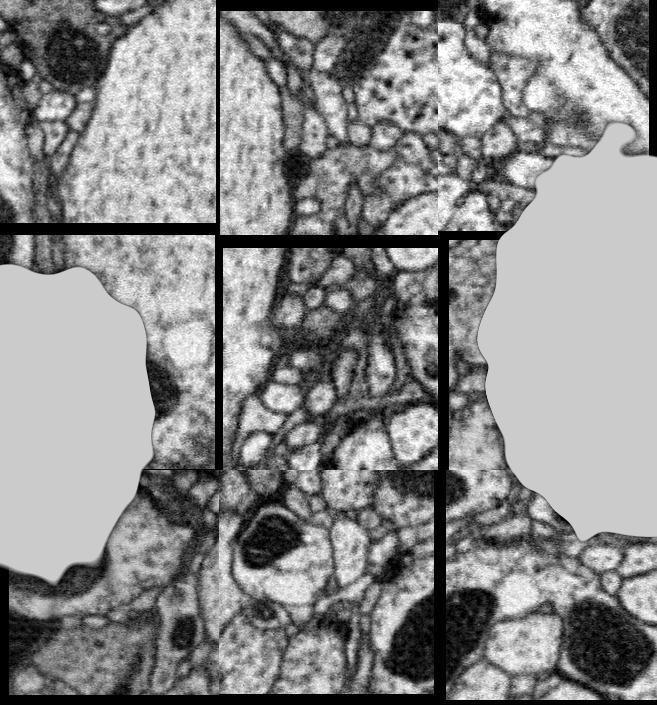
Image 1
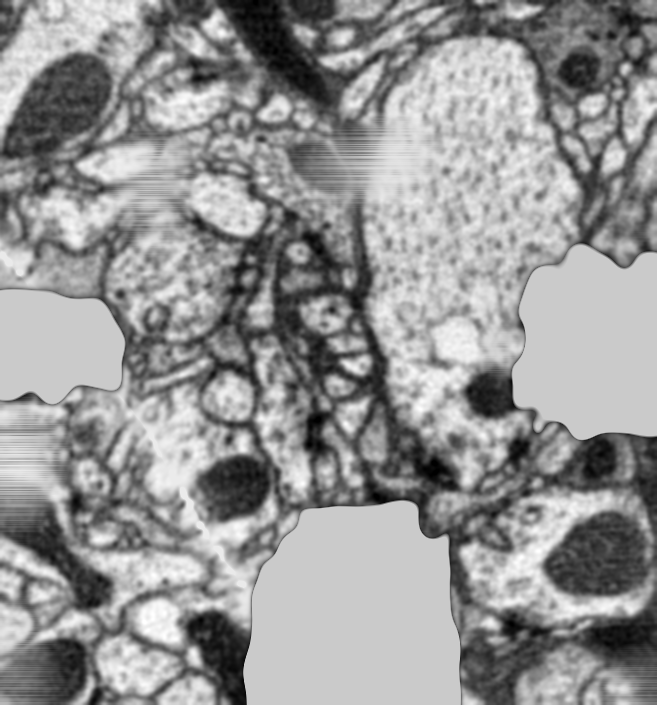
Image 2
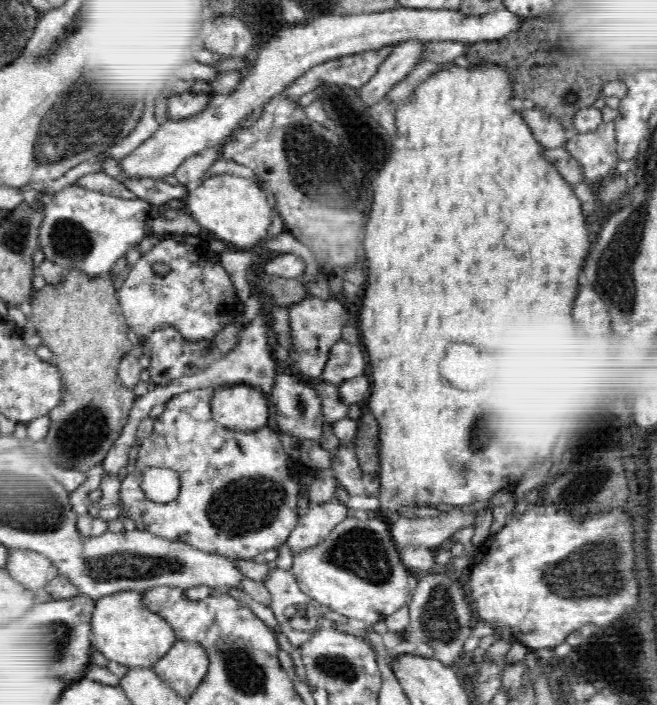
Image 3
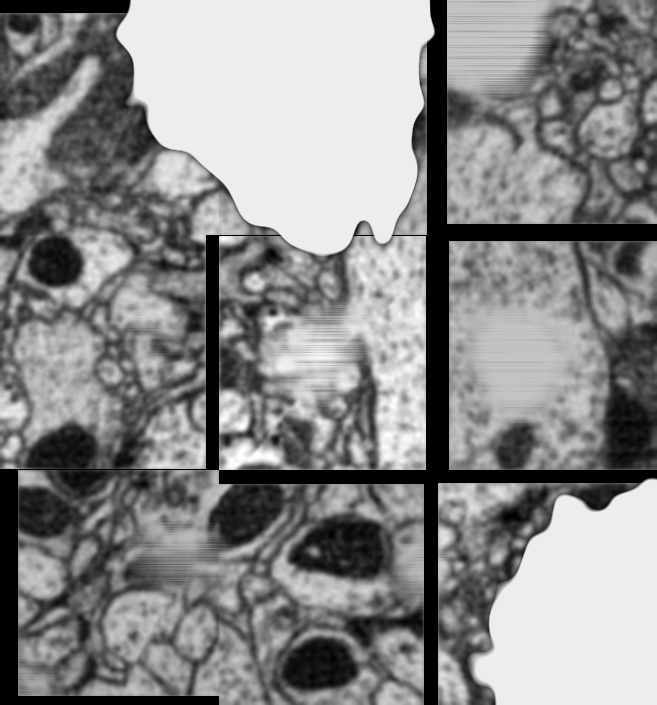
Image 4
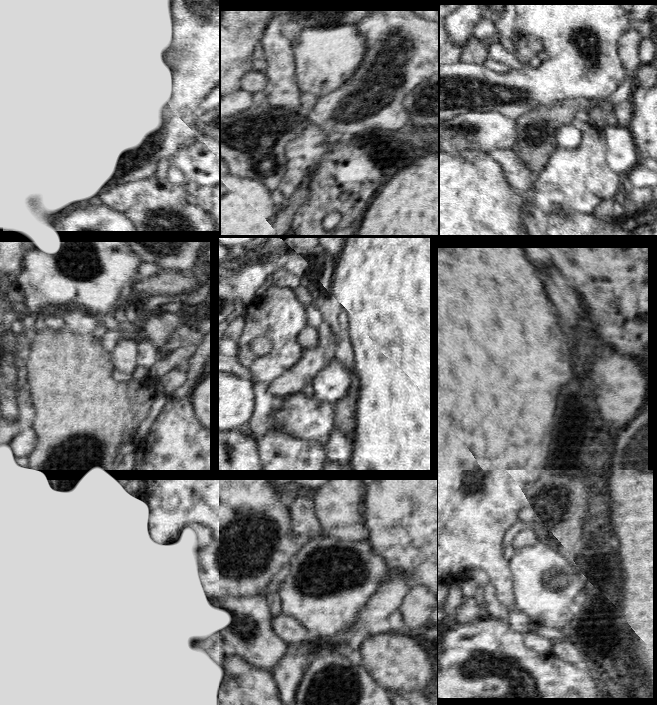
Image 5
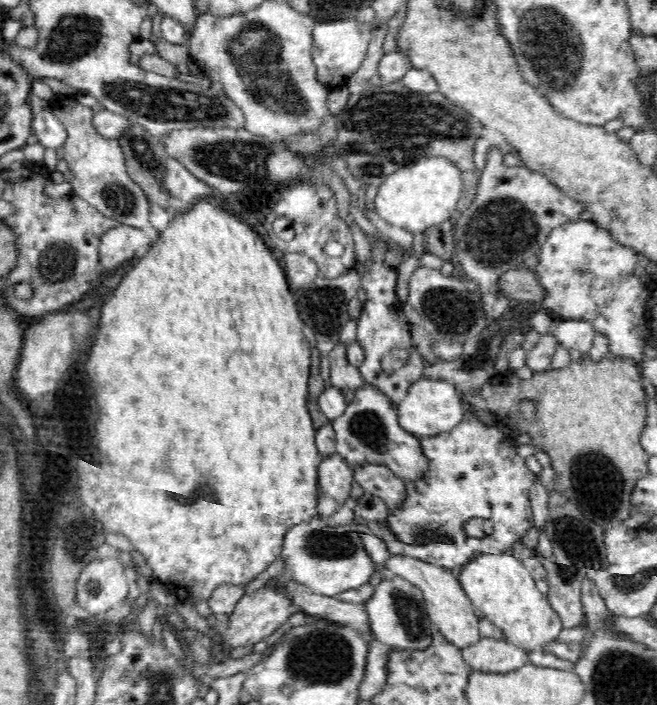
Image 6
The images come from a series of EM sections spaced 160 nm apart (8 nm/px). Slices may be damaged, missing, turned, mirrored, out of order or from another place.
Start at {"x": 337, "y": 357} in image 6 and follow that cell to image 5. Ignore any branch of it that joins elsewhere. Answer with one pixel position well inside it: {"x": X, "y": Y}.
{"x": 313, "y": 360}

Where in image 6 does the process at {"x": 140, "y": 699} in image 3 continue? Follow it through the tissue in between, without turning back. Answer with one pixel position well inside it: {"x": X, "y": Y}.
{"x": 500, "y": 657}

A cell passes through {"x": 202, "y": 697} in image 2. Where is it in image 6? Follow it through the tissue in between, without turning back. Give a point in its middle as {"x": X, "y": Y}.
{"x": 449, "y": 611}

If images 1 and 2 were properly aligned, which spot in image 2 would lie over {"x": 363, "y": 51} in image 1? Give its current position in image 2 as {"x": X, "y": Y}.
{"x": 288, "y": 50}

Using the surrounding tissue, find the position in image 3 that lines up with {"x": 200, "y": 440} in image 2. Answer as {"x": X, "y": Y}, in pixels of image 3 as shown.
{"x": 213, "y": 451}

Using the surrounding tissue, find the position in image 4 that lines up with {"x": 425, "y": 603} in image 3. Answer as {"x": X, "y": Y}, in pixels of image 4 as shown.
{"x": 445, "y": 601}

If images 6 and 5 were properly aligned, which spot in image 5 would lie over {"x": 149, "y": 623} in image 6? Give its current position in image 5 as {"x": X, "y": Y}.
{"x": 486, "y": 621}

